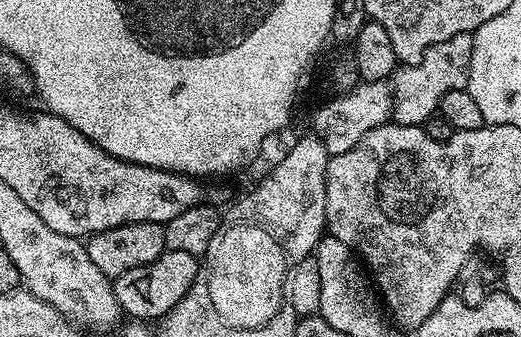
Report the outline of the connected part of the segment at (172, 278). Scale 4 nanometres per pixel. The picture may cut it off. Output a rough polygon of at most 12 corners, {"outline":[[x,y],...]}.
{"outline":[[167,249],[113,278],[130,319],[165,317],[200,277],[199,258]]}

